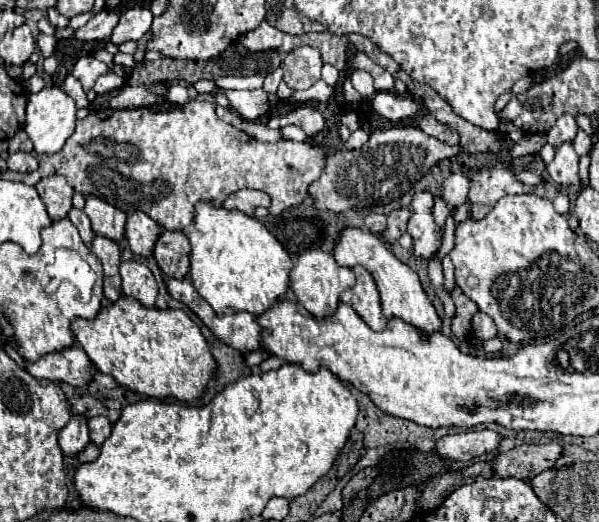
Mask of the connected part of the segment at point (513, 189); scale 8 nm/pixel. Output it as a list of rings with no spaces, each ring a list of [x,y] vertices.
[[[490,167],[484,171],[468,171],[470,179],[470,219],[478,221],[484,217],[484,205],[494,207],[498,199],[504,195],[518,195],[518,193],[536,193],[546,199],[556,197],[556,189],[536,189],[530,185],[522,185],[510,171],[502,171],[502,167]]]

